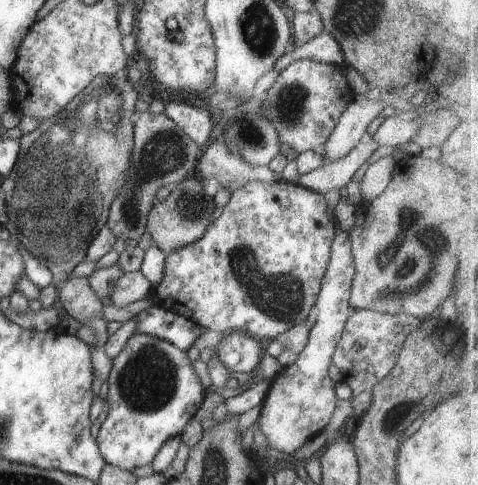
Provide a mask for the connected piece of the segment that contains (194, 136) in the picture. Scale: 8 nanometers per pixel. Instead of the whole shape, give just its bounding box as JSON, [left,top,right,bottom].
[164,97,213,148]

